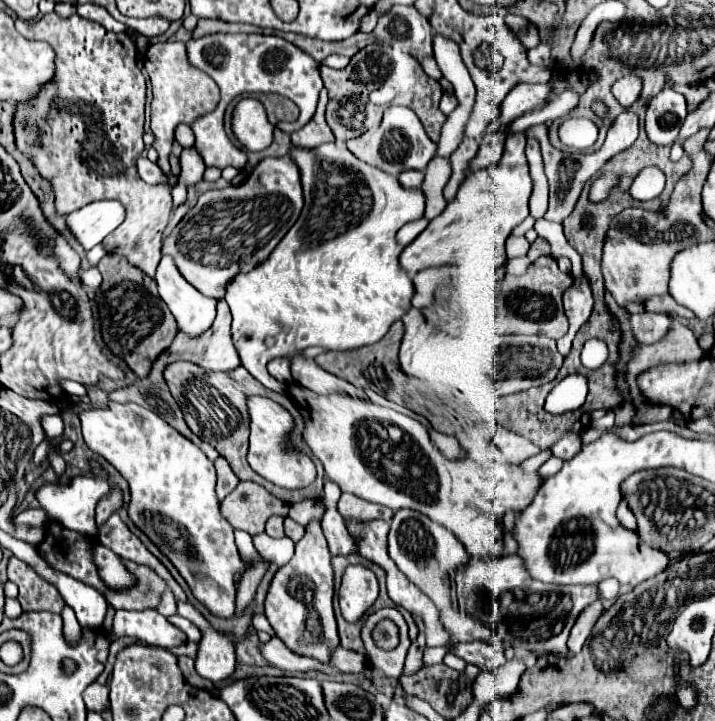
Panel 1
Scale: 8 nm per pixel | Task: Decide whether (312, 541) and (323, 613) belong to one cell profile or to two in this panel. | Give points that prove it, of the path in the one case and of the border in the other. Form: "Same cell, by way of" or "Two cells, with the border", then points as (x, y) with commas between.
Same cell, by way of (329, 585)

